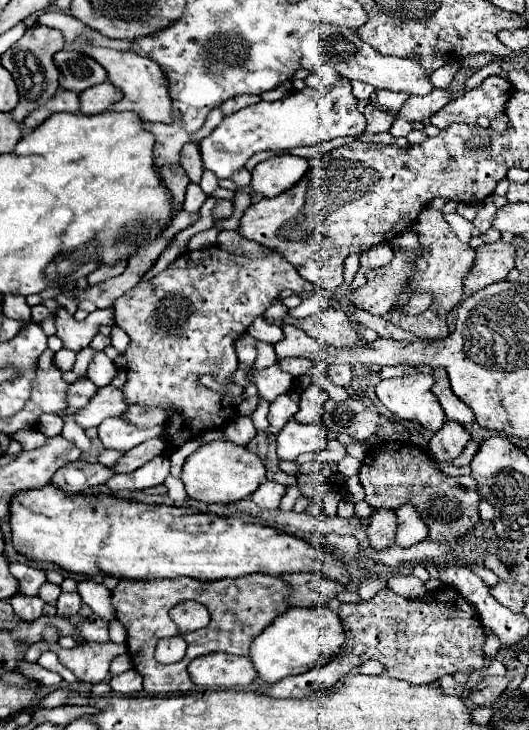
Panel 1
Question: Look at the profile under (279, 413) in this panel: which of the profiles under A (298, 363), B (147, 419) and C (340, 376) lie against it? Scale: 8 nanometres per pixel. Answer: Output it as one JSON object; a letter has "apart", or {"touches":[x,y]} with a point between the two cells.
{"A":"apart","B":"apart","C":"apart"}

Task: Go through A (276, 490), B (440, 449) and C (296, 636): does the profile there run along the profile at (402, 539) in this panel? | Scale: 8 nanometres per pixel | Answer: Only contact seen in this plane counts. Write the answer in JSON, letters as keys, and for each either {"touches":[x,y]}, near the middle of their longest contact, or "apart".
{"A":"apart","B":"apart","C":"apart"}

